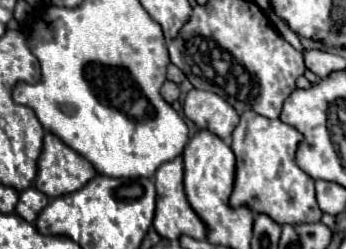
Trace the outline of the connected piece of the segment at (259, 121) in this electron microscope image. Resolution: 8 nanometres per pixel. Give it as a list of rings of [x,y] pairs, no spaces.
[[[250,111],[242,113],[240,123],[232,133],[230,145],[236,155],[236,183],[230,205],[238,207],[246,203],[256,213],[266,213],[280,225],[320,221],[322,211],[316,203],[314,179],[294,163],[294,153],[300,141],[302,135],[280,119],[268,119]]]

